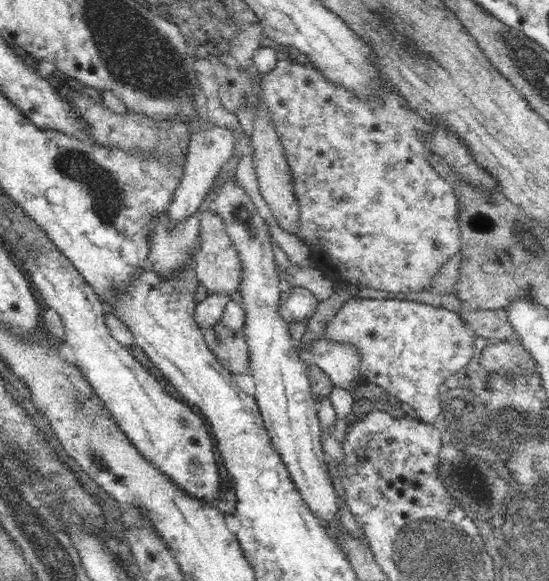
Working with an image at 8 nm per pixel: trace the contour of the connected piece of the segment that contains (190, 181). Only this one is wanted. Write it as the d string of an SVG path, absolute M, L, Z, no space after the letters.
M212 126L210 130L204 130L204 132L200 130L200 134L196 138L190 138L188 162L182 170L180 184L174 190L174 196L172 196L170 208L168 208L168 216L172 222L184 222L186 218L194 216L200 210L216 174L220 174L220 170L222 170L222 164L228 164L228 160L234 156L234 146L236 146L236 134L232 130L228 132L226 128L218 128L218 126Z

